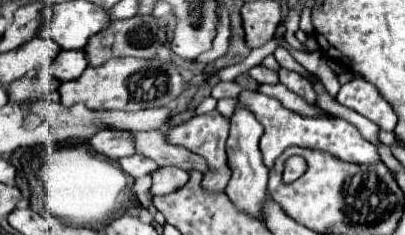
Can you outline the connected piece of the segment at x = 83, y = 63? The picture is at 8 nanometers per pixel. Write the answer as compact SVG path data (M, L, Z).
M81 49L77 51L61 51L49 67L43 67L43 69L37 69L37 75L41 71L47 71L49 75L55 75L55 79L59 81L71 81L71 79L77 79L83 69L87 67L87 59L85 59L85 53Z

